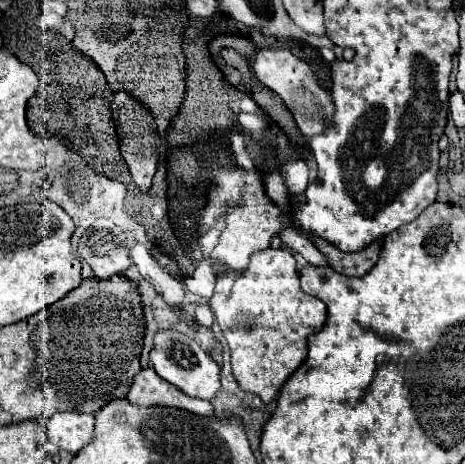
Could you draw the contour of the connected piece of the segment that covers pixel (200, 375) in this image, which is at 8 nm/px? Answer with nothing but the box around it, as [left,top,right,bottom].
[149,330,221,400]

